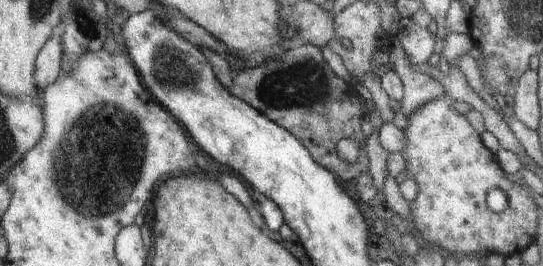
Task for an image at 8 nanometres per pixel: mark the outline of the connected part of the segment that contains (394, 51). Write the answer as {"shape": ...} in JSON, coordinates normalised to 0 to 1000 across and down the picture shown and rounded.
{"shape":[[[720,135],[715,207],[720,256],[742,323],[737,417],[750,447],[759,444],[777,395],[818,361],[816,327],[801,293],[773,274],[768,252],[757,248],[729,135]]]}

